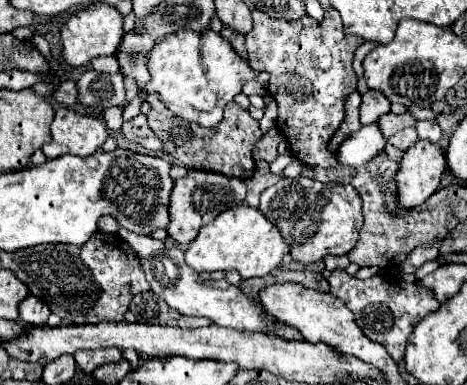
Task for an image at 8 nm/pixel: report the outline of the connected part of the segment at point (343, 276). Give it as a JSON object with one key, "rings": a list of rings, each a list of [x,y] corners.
{"rings":[[[335,269],[327,281],[329,281],[329,293],[341,299],[353,311],[361,331],[371,341],[381,343],[395,361],[403,359],[407,337],[413,333],[415,325],[425,315],[439,309],[439,301],[435,299],[435,295],[431,295],[431,291],[427,291],[417,281],[407,283],[403,279],[399,281],[399,277],[387,277],[387,275],[373,275],[361,281],[347,275],[343,269]]]}

